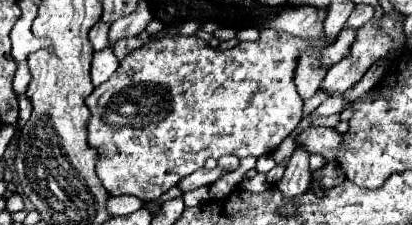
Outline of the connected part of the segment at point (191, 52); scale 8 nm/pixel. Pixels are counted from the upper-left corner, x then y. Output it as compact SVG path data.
M169 26L167 32L163 32L161 36L155 36L153 40L149 40L145 46L133 50L131 54L127 54L121 62L119 68L115 70L115 74L101 86L95 86L95 90L89 94L89 98L85 100L85 104L91 110L91 120L89 120L89 144L95 146L99 150L99 162L97 162L97 176L101 178L105 190L111 196L119 196L119 194L133 194L145 202L149 200L157 200L161 194L165 194L169 188L173 188L183 176L199 170L205 166L207 158L221 158L225 154L233 154L237 158L245 158L245 156L255 156L259 158L261 154L271 154L287 136L289 132L299 124L301 120L301 106L303 100L299 98L295 84L293 84L293 70L295 70L295 60L299 58L299 54L309 48L311 44L323 44L325 36L319 40L303 40L297 36L289 36L289 34L279 34L275 30L263 30L261 38L257 42L241 42L239 46L231 48L231 50L219 50L209 46L209 42L197 38L197 36L183 36L179 32L179 26Z

